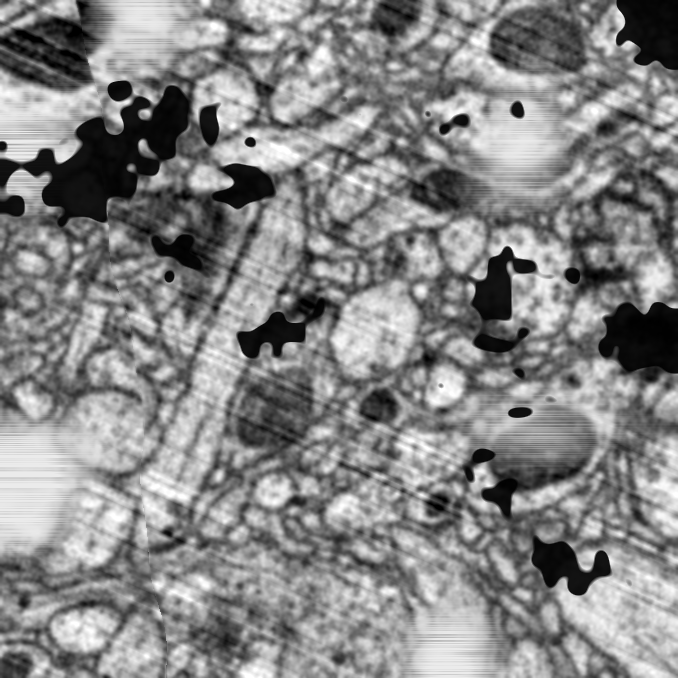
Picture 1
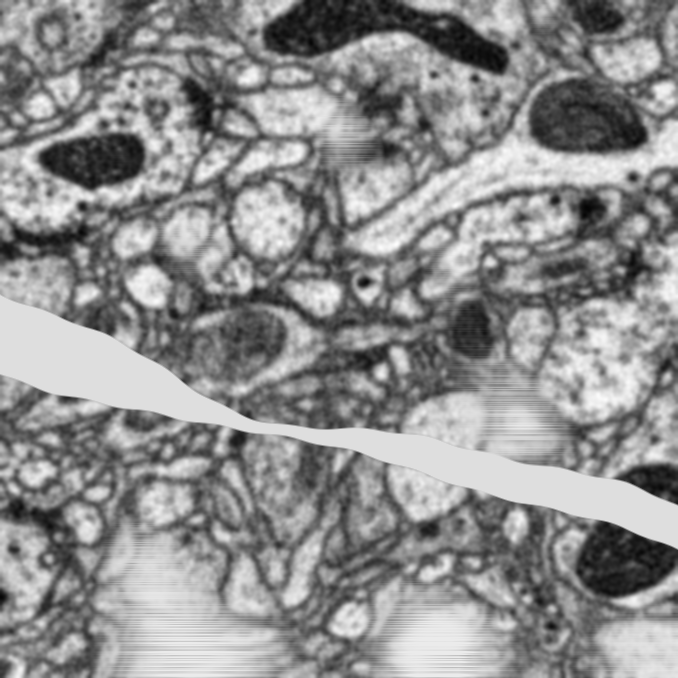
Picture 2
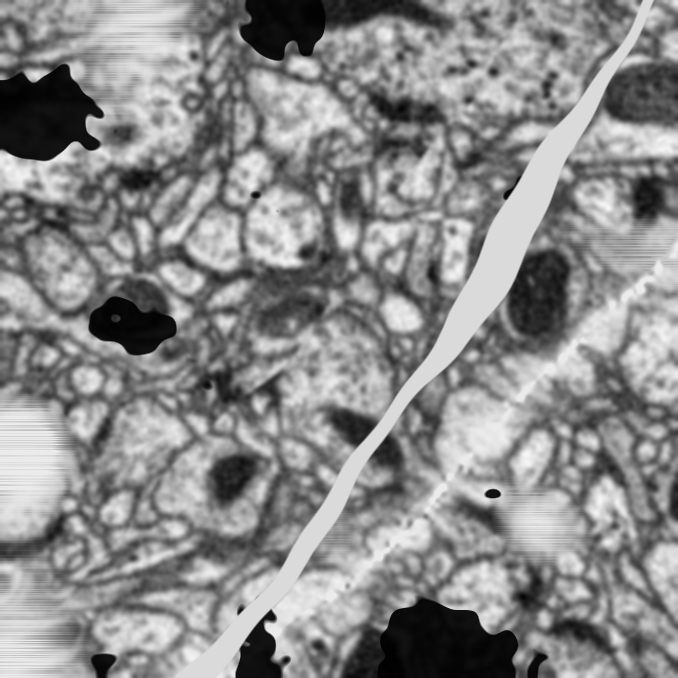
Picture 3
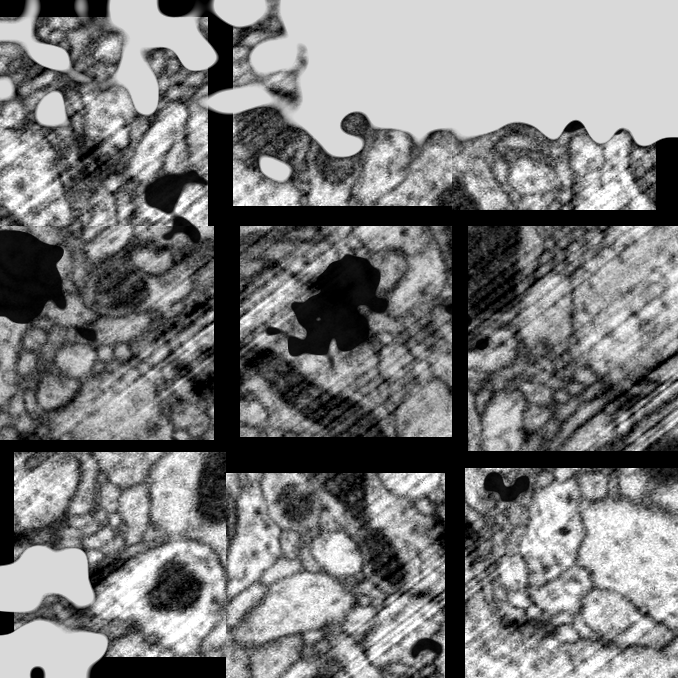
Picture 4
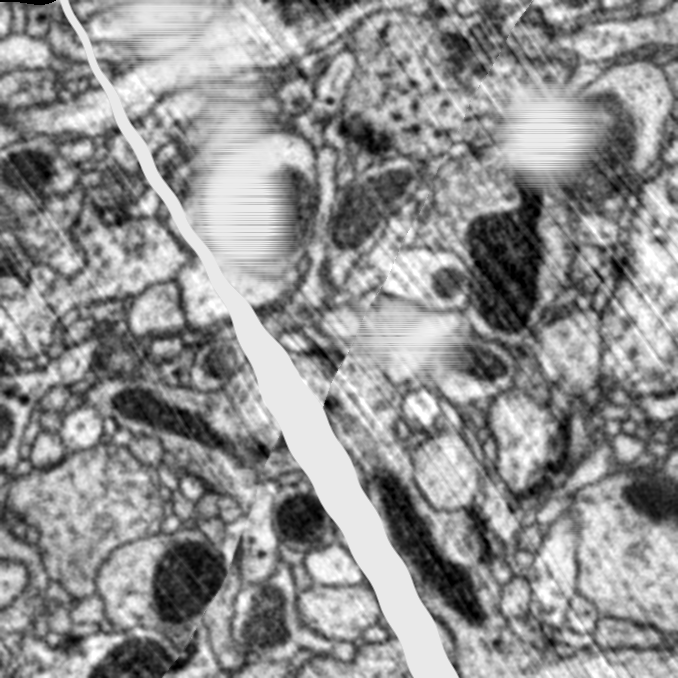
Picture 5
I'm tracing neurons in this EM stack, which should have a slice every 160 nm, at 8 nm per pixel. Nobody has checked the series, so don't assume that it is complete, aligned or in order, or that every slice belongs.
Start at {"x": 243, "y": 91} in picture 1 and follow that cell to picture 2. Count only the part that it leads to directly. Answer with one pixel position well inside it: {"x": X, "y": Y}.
{"x": 267, "y": 220}

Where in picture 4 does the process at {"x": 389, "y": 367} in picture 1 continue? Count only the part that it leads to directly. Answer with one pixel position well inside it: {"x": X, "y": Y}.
{"x": 430, "y": 425}

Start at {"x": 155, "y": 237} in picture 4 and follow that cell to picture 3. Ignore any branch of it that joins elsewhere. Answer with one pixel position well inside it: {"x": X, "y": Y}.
{"x": 215, "y": 243}

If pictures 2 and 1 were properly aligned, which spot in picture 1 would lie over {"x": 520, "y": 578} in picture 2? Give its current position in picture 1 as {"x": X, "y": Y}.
{"x": 431, "y": 467}

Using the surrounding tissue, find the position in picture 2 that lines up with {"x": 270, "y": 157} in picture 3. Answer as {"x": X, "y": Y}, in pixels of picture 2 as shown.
{"x": 237, "y": 172}

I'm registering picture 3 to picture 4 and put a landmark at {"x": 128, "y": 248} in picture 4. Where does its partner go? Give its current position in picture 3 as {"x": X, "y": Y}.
{"x": 162, "y": 274}

